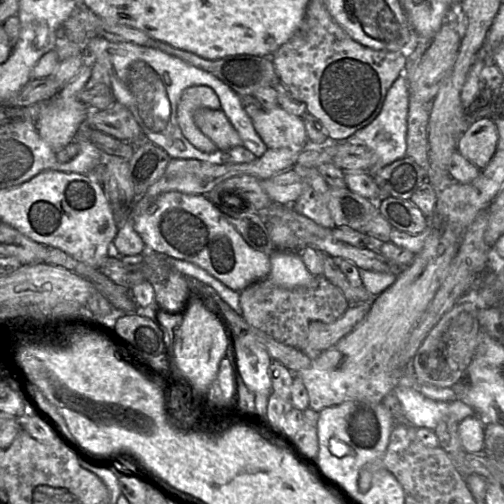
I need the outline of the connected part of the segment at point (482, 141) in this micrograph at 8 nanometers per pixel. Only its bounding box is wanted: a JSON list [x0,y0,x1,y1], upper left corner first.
[457,117,499,170]

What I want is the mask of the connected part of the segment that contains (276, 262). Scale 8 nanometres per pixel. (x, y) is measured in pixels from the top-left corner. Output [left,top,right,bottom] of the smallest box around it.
[265,249,316,289]

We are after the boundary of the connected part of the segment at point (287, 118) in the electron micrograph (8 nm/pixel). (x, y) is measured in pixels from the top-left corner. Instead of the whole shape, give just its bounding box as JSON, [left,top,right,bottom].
[252,106,310,149]

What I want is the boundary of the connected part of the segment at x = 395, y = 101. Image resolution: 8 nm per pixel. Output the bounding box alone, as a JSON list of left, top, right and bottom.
[353,74,409,179]

